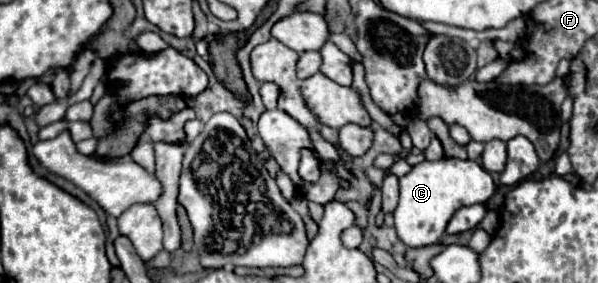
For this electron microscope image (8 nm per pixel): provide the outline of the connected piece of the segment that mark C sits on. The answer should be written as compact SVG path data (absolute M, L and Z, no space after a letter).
M445 157L437 163L423 161L415 165L411 173L399 179L399 191L399 205L393 211L397 235L403 243L407 243L407 247L425 247L443 237L445 227L457 209L485 203L493 195L495 183L479 163L471 159Z

